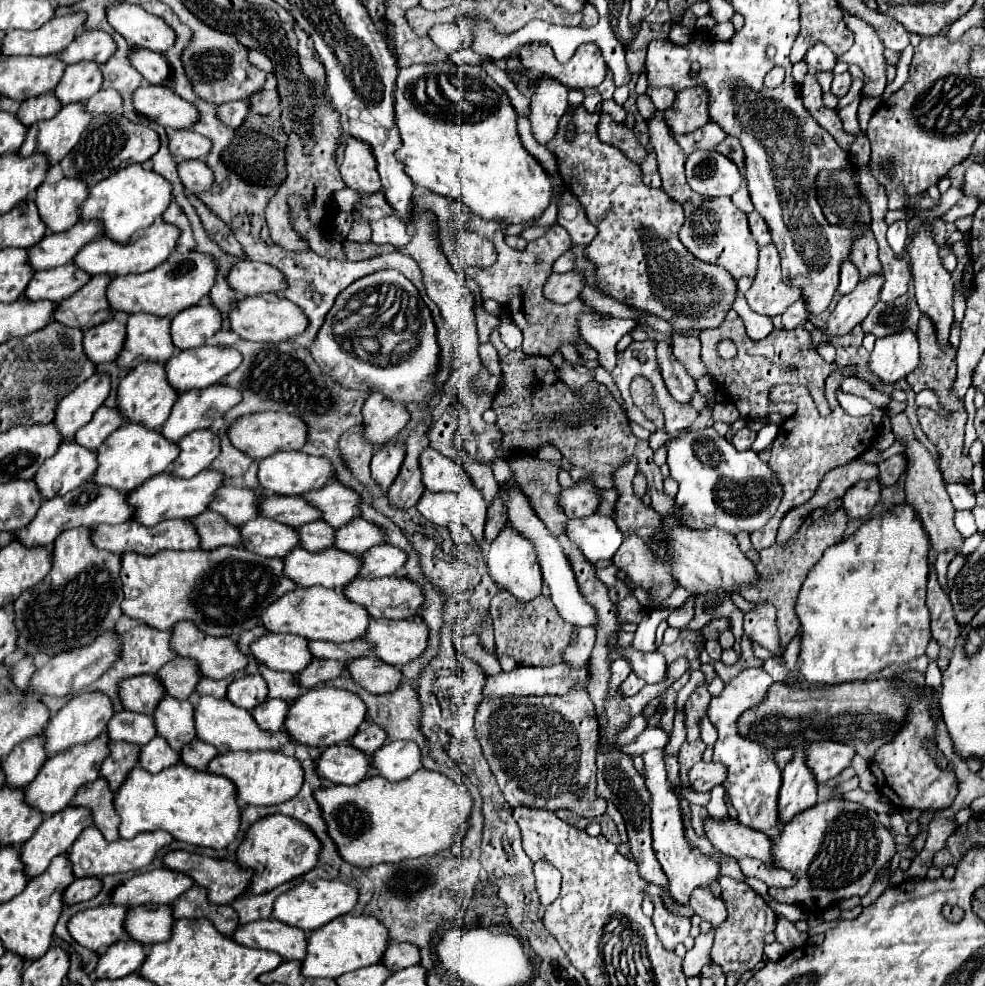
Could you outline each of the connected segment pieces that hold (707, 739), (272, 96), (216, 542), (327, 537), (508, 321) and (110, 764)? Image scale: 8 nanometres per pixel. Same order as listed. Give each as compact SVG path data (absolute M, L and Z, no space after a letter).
M704 716L704 718L700 718L700 736L702 736L702 740L704 740L704 744L708 746L708 748L712 748L714 746L714 740L716 740L716 730L714 730L714 724Z
M262 90L262 92L258 92L256 96L254 96L254 94L250 96L250 110L252 110L254 114L260 114L260 116L272 114L278 104L280 104L280 100L278 100L278 92L276 92L276 90L272 90L272 92Z
M206 510L198 518L192 518L192 524L200 538L202 550L214 550L218 546L240 546L240 532L236 526L230 526L218 512Z
M322 520L300 526L298 534L300 534L300 546L310 552L326 550L332 546L332 540L334 540L334 528Z
M502 314L500 320L502 320L502 324L500 324L498 332L500 332L500 336L502 336L502 342L504 342L510 350L512 350L512 348L514 348L514 350L520 348L520 346L522 346L522 332L520 332L520 328L514 324L512 316L510 316L510 314Z
M110 742L110 754L104 758L102 766L100 766L100 776L108 782L110 790L116 792L126 774L136 766L140 756L140 748L128 742Z

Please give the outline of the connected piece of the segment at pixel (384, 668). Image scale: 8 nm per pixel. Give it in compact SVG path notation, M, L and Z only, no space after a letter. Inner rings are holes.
M362 656L346 664L350 678L370 694L388 694L400 684L400 670L376 660L374 656Z

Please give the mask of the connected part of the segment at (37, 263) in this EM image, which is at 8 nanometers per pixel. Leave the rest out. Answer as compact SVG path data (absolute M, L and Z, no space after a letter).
M78 222L74 228L60 234L46 234L36 246L28 250L30 266L38 270L50 270L72 262L74 254L102 234L102 222Z

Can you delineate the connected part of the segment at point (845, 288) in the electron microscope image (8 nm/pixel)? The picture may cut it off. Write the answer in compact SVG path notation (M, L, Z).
M846 260L846 262L840 266L840 286L838 286L840 294L850 294L850 292L858 286L858 282L860 282L858 268L856 268L852 262Z

